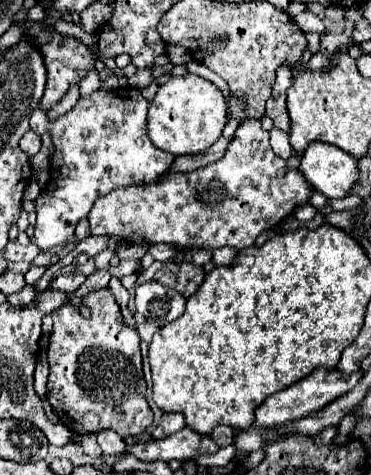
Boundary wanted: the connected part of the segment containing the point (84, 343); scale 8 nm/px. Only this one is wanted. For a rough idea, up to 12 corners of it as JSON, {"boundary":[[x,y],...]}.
{"boundary":[[110,289],[52,311],[48,401],[78,435],[138,437],[138,331]]}

